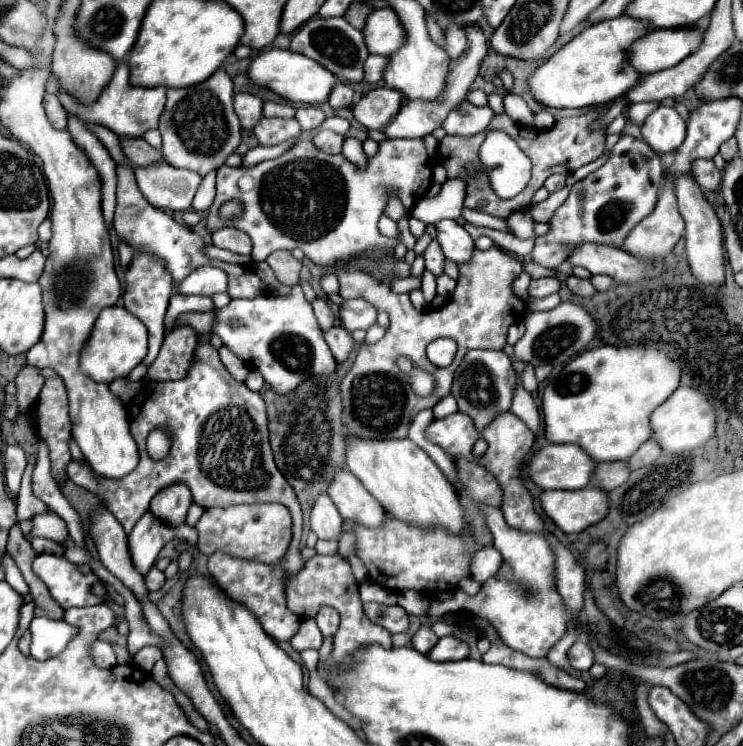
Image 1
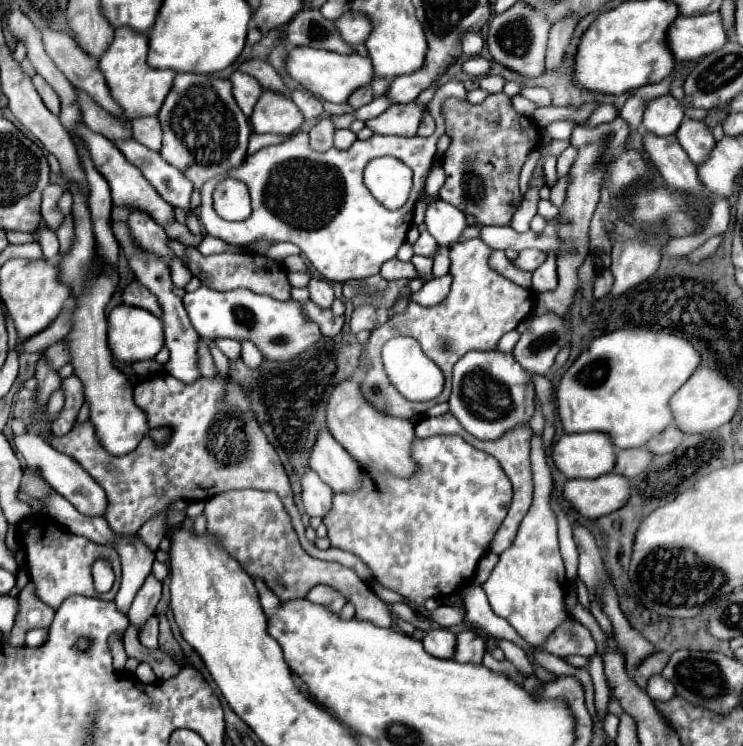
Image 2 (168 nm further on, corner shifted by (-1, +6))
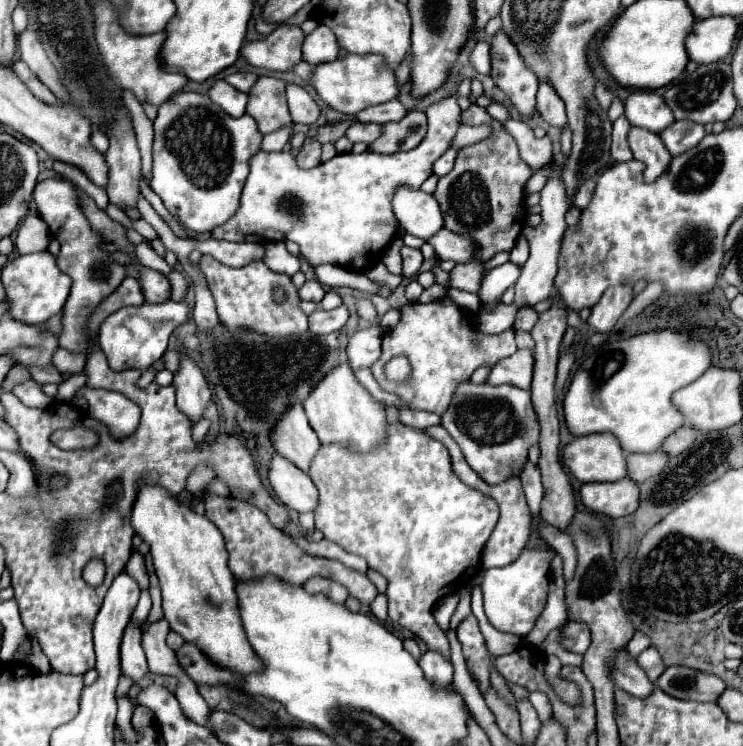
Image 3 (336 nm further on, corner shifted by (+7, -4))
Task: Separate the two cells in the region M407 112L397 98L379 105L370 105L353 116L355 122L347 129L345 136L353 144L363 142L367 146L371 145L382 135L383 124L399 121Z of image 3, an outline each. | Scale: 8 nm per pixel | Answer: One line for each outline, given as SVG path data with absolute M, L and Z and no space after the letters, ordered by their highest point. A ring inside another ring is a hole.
M396 98L379 105L370 105L362 111L358 111L352 119L361 123L386 124L401 120L407 112L405 107Z
M354 122L349 129L347 129L345 136L353 144L358 142L371 145L382 135L383 124L380 123L361 123Z

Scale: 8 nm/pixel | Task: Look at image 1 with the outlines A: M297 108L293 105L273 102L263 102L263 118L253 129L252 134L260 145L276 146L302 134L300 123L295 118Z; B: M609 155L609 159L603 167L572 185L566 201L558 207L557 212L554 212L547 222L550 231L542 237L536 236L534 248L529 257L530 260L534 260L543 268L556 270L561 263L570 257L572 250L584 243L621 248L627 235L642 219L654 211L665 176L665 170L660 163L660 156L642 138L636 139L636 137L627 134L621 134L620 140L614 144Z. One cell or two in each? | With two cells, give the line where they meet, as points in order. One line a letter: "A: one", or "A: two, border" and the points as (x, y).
A: two, border (263, 117), (279, 117), (294, 118)
B: one

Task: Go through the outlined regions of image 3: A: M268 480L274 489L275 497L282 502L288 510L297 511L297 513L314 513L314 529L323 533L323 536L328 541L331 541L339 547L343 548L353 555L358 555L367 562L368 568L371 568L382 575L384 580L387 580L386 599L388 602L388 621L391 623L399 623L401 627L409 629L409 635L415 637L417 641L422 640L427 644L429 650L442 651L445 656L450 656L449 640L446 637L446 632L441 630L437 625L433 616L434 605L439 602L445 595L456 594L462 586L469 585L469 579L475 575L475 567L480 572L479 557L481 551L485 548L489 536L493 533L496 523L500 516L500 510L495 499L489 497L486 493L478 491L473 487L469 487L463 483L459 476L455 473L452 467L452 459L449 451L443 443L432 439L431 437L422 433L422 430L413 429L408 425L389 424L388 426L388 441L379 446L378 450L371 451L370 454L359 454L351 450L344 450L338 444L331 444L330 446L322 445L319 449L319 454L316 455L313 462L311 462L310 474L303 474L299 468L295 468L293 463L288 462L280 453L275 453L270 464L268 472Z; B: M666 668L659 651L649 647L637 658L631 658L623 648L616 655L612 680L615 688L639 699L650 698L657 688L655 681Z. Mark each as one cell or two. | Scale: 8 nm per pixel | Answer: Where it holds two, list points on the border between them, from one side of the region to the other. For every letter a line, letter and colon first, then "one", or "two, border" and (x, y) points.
A: two, border (309, 475), (318, 491), (319, 499), (314, 512)
B: two, border (636, 658), (636, 664), (654, 681)

